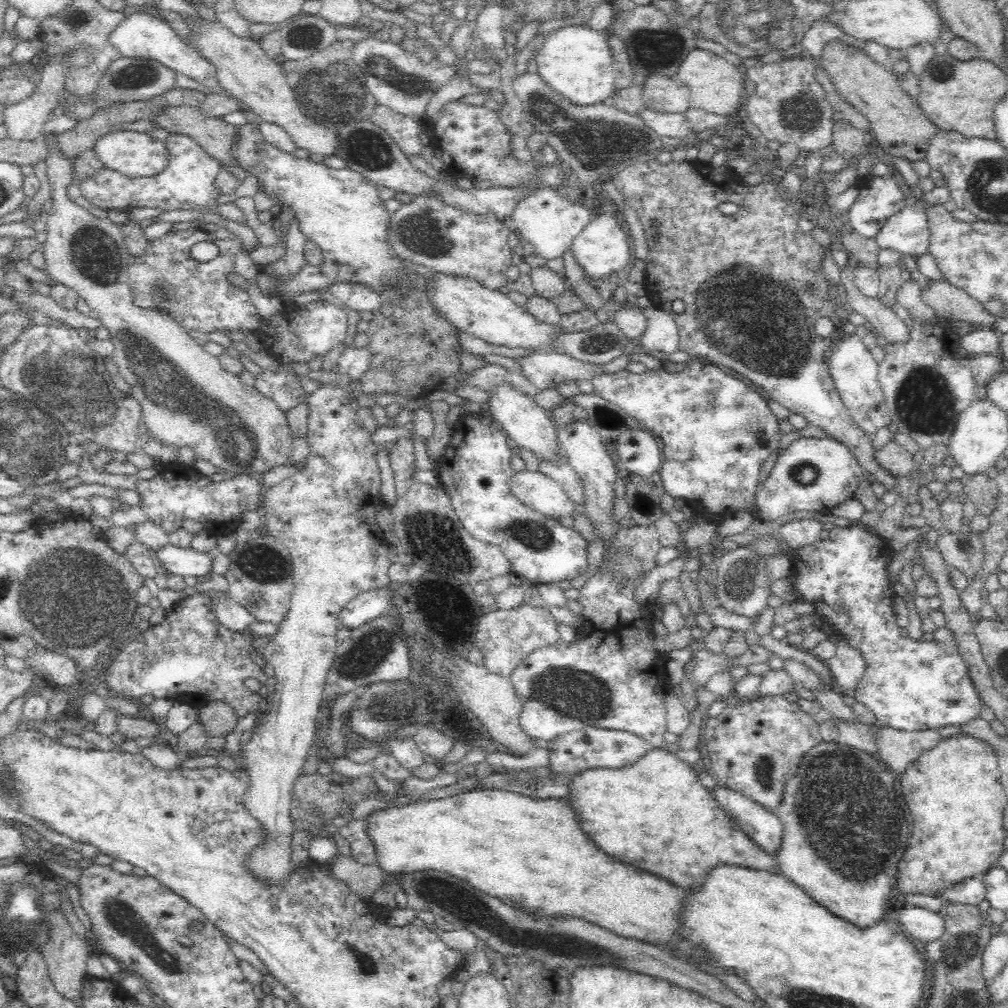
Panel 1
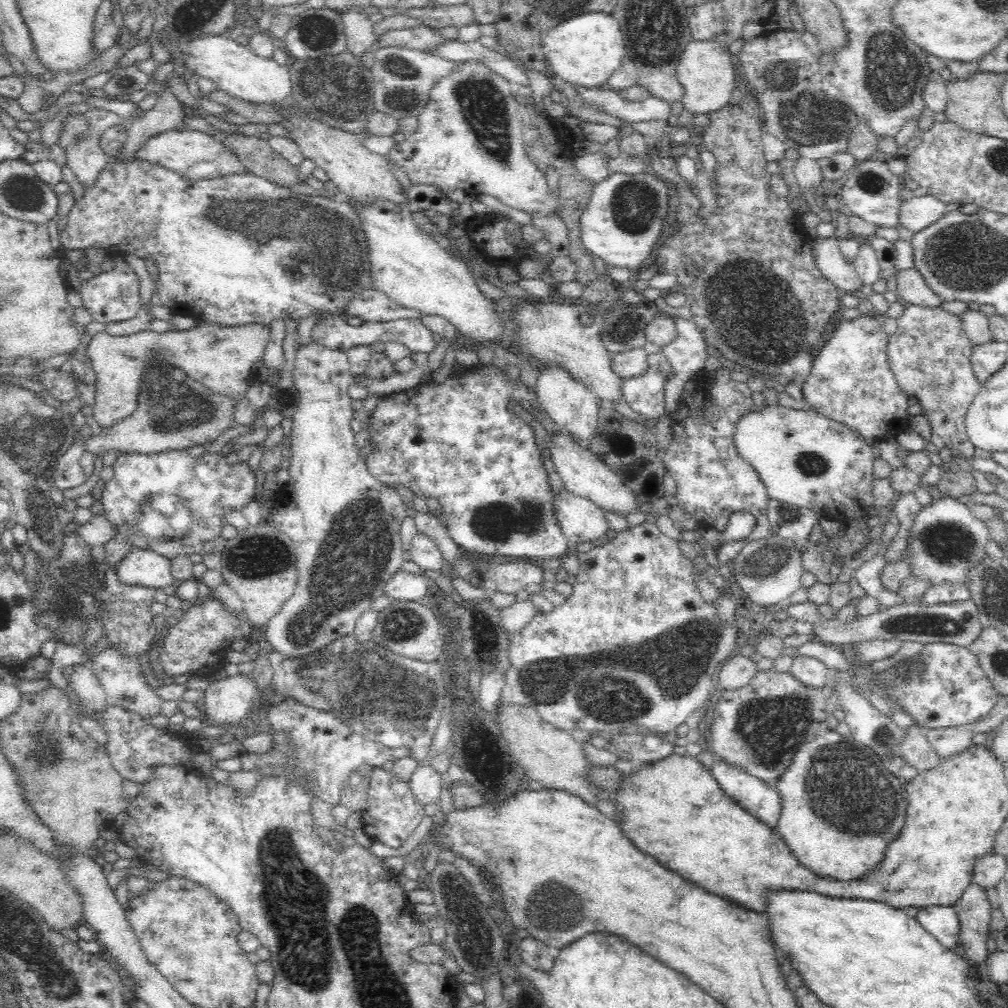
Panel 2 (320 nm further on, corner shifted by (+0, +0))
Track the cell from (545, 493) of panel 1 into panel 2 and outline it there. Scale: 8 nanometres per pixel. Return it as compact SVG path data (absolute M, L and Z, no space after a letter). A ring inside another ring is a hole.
M566 489L551 494L554 516L570 544L590 542L606 537L609 529L600 507L589 498L572 494Z

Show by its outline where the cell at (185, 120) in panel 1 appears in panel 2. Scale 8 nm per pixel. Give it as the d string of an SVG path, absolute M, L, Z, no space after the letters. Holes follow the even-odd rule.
M228 132L221 145L235 156L239 163L254 176L262 177L276 185L301 182L299 166L278 154L269 142L242 132Z

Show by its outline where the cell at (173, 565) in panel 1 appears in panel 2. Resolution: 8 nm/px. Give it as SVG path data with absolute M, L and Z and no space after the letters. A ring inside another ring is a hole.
M134 547L118 564L118 577L124 583L140 583L153 589L176 585L172 576L171 560L154 550Z

